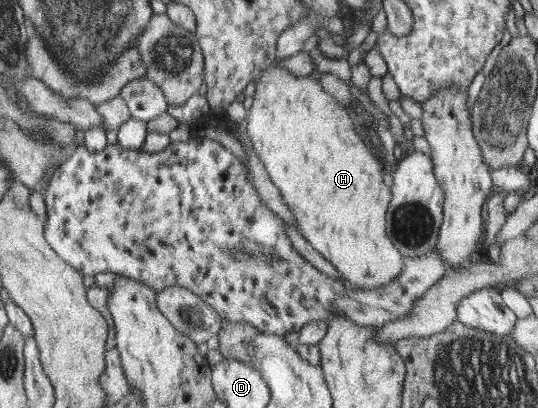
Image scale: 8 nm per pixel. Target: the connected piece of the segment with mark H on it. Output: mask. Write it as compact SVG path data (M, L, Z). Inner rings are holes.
M274 61L256 82L253 103L247 116L247 134L253 150L273 185L279 188L298 231L303 238L329 260L338 276L354 288L373 290L389 285L404 268L404 256L393 246L386 233L386 213L391 190L384 184L377 154L355 130L349 112L331 94L323 91L320 80L295 76L280 61Z

